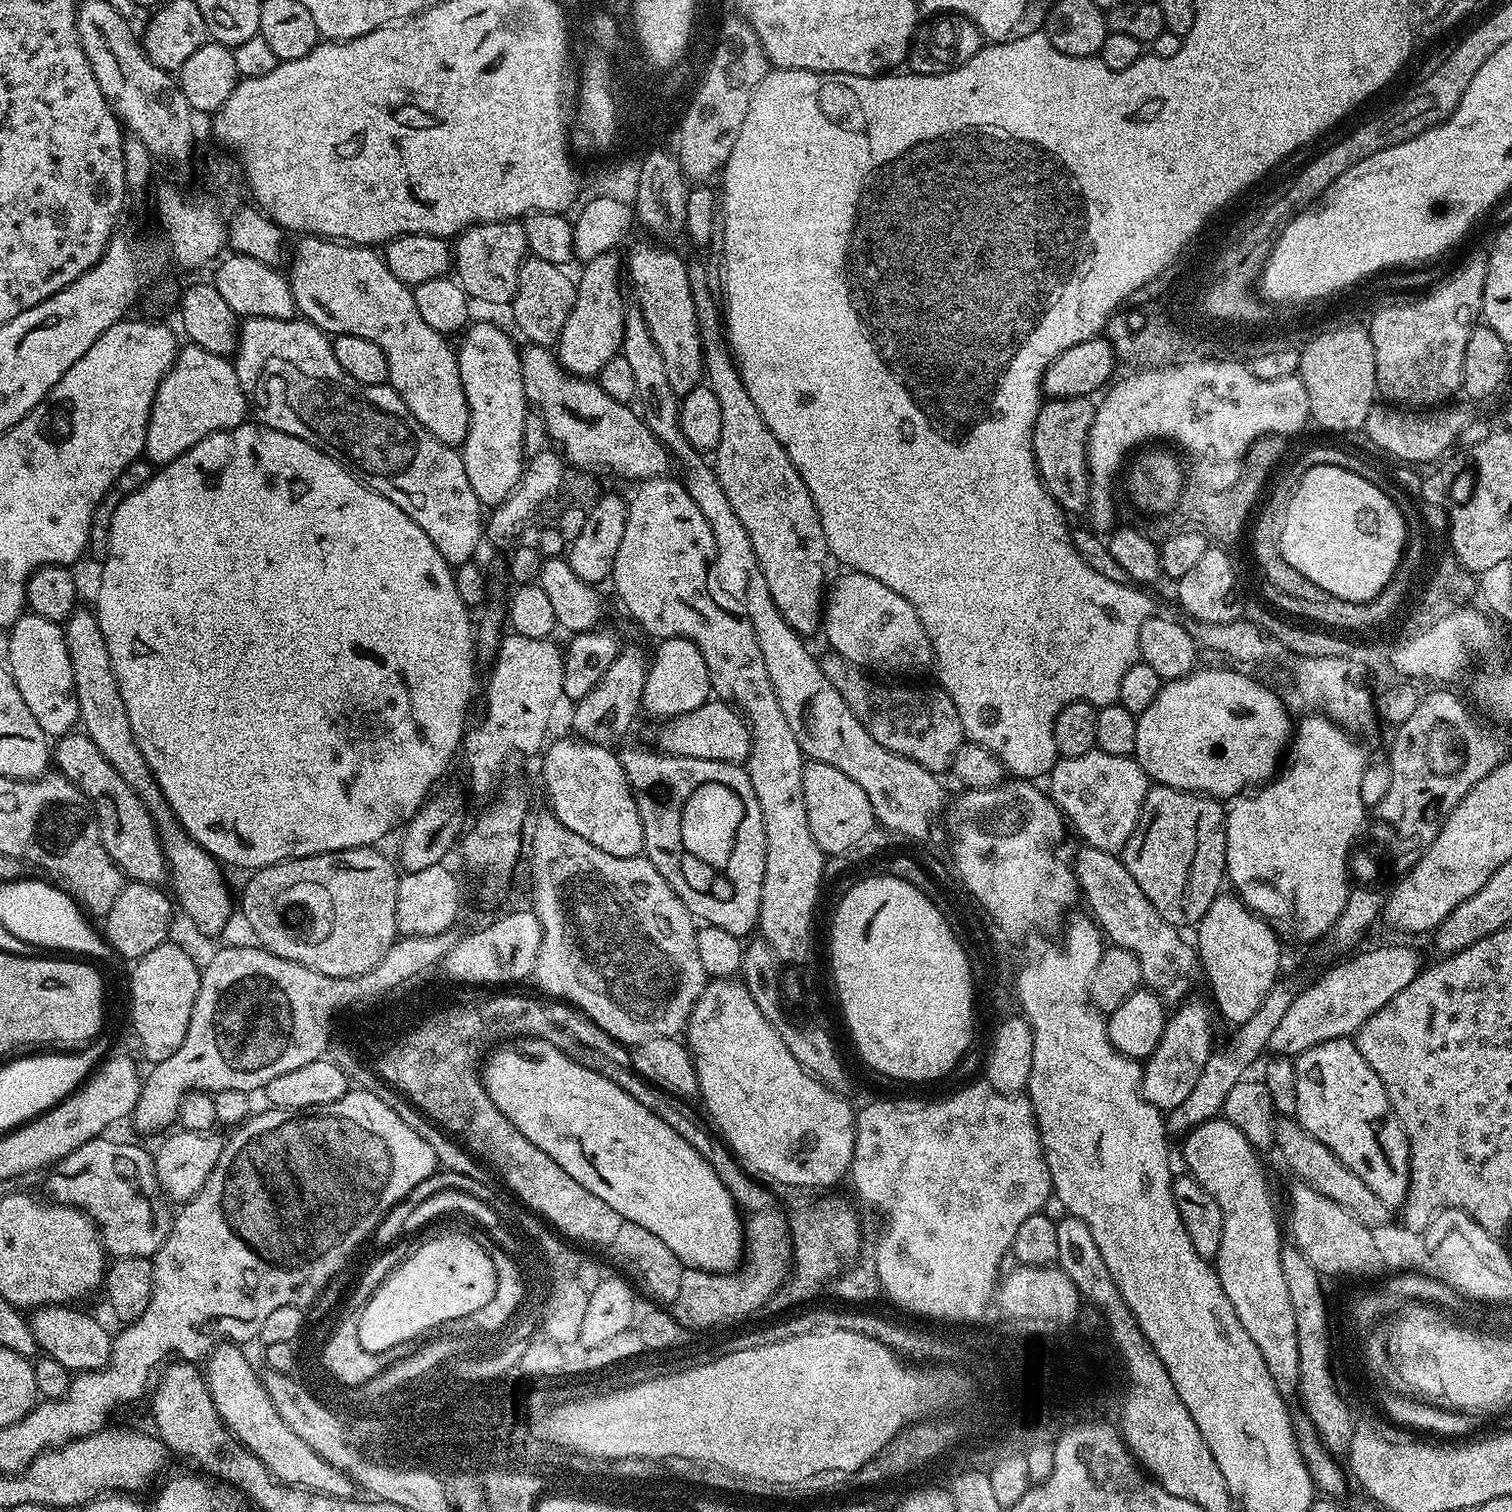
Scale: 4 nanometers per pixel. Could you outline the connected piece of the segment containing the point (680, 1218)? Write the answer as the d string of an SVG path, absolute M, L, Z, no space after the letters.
M526 1036L509 1039L500 1045L502 1045L500 1052L494 1053L489 1058L485 1068L483 1065L484 1089L494 1102L494 1106L498 1106L500 1113L510 1122L514 1122L516 1129L530 1142L534 1142L534 1146L538 1146L538 1150L542 1150L542 1154L554 1158L554 1162L558 1162L558 1166L562 1166L562 1170L566 1170L566 1174L570 1174L570 1178L574 1178L574 1182L578 1182L578 1186L586 1186L586 1190L590 1190L590 1194L594 1194L594 1198L602 1198L602 1202L606 1202L606 1206L610 1206L612 1213L621 1221L634 1226L642 1226L642 1230L650 1230L650 1234L654 1234L654 1238L662 1238L662 1242L666 1242L666 1246L670 1246L672 1253L679 1258L681 1265L687 1266L689 1269L715 1273L735 1271L741 1267L742 1257L745 1255L745 1238L742 1213L736 1207L736 1197L730 1194L730 1190L726 1190L726 1186L722 1186L722 1178L718 1178L718 1174L712 1169L710 1162L706 1162L706 1158L702 1154L698 1154L698 1150L694 1150L694 1146L690 1146L690 1142L686 1142L686 1138L682 1138L678 1134L678 1130L674 1130L666 1122L662 1122L662 1118L658 1118L658 1114L646 1110L646 1106L642 1106L642 1102L638 1102L638 1098L626 1094L626 1090L622 1090L622 1086L610 1082L610 1078L606 1078L603 1071L596 1069L595 1072L594 1069L587 1068L586 1065L579 1064L576 1060L571 1060L564 1048L554 1046L549 1040L539 1040L537 1036Z

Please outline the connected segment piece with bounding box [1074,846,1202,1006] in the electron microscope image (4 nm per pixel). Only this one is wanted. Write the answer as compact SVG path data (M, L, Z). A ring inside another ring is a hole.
M1087 846L1081 849L1074 859L1076 880L1080 883L1083 899L1088 899L1087 911L1101 933L1115 947L1128 948L1134 953L1142 970L1143 987L1160 997L1165 1005L1176 1006L1189 999L1196 979L1201 979L1202 969L1195 947L1184 941L1185 933L1166 922L1166 918L1154 910L1154 902L1142 894L1142 886L1134 882L1130 870L1126 870L1123 859L1117 853Z

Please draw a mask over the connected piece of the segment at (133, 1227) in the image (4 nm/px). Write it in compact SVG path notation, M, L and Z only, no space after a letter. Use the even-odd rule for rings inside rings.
M97 1138L86 1142L78 1146L78 1150L66 1154L66 1158L62 1158L54 1165L47 1173L47 1176L49 1175L49 1194L47 1195L55 1203L69 1204L71 1208L78 1208L81 1212L85 1212L99 1228L105 1249L113 1257L147 1256L151 1258L160 1249L162 1242L166 1242L174 1219L173 1209L168 1209L169 1201L160 1189L156 1161L151 1151L147 1152L136 1144L123 1144L120 1140L108 1139Z

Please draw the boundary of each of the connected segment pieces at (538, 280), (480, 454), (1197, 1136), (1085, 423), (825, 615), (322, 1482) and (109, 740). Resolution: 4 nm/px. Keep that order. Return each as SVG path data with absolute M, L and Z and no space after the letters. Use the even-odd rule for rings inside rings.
M529 255L520 267L518 290L510 305L510 311L529 345L552 346L562 334L562 328L574 306L576 292L573 277L568 277L564 272L567 271L561 265L542 262L542 258L534 255Z
M488 320L475 324L463 333L464 341L458 344L460 377L468 403L468 433L462 445L462 455L466 466L466 478L470 478L470 486L480 499L481 505L495 506L507 498L514 486L519 484L520 476L523 474L526 457L522 442L522 426L526 422L530 405L522 386L520 352L515 342L498 325L491 324Z
M1223 1118L1207 1120L1191 1128L1182 1143L1187 1175L1194 1177L1222 1210L1222 1246L1218 1246L1214 1261L1222 1290L1226 1290L1226 1298L1230 1298L1238 1322L1246 1326L1246 1334L1250 1334L1254 1346L1262 1350L1262 1358L1266 1358L1276 1387L1291 1394L1297 1391L1302 1375L1298 1334L1294 1326L1294 1306L1290 1306L1290 1290L1286 1290L1286 1274L1282 1274L1282 1224L1276 1221L1268 1176L1260 1165L1261 1153L1246 1142L1242 1130L1230 1126Z
M1067 396L1061 400L1048 398L1041 403L1034 422L1032 449L1040 481L1068 514L1083 513L1088 507L1092 485L1088 480L1088 439L1095 413L1096 404L1086 396Z
M853 572L843 573L836 580L836 585L826 592L826 607L822 613L822 636L828 639L828 648L837 652L842 658L856 664L859 668L876 672L916 672L933 663L932 640L926 634L914 606L902 598L902 594L894 594L890 586L882 586L878 578L870 578L870 574Z
M225 1342L217 1344L206 1360L208 1389L225 1428L243 1447L253 1452L268 1467L270 1474L283 1484L309 1488L312 1492L321 1492L327 1496L351 1497L352 1490L354 1491L353 1480L320 1457L282 1422L270 1394L264 1388L261 1373L252 1369L251 1362L244 1357L244 1351L241 1345Z
M77 607L63 629L66 650L70 650L70 666L74 670L74 686L80 711L79 727L94 742L94 746L102 750L106 762L110 762L110 766L114 766L114 770L118 770L118 774L130 782L130 788L150 810L160 835L164 857L168 859L168 876L173 888L171 891L179 911L181 908L192 919L192 924L198 931L205 932L208 936L218 935L232 916L232 904L234 908L234 896L232 900L224 885L224 876L220 873L221 861L188 837L188 833L176 820L172 807L166 802L150 766L146 766L146 758L142 758L142 750L138 750L134 730L130 730L126 702L122 702L122 690L118 690L118 678L110 662L110 650L106 650L106 638L102 638L102 626L98 626L95 611L91 607Z

